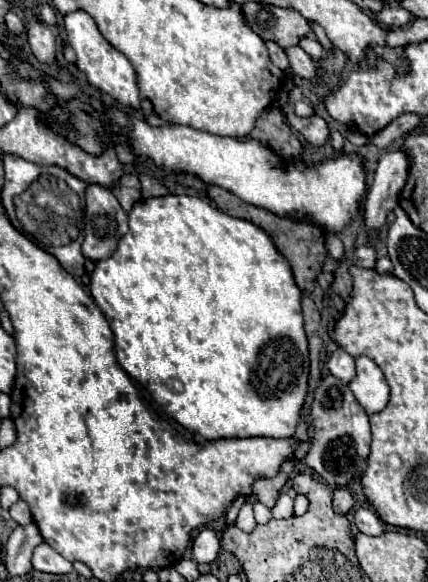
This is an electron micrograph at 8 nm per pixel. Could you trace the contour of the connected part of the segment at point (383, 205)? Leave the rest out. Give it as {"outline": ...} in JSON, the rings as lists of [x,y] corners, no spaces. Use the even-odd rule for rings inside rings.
{"outline":[[[404,149],[388,153],[380,159],[374,183],[368,191],[364,205],[364,223],[370,229],[378,229],[386,223],[386,213],[398,205],[398,195],[406,185],[410,159]]]}

